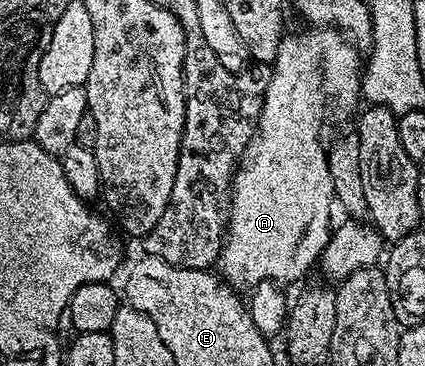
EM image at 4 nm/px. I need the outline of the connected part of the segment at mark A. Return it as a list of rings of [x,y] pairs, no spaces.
[[[304,28],[301,34],[285,33],[284,39],[278,44],[278,56],[271,63],[272,75],[268,78],[268,87],[262,93],[262,109],[258,119],[258,133],[246,147],[246,153],[242,161],[237,165],[236,172],[232,176],[232,188],[230,191],[230,205],[228,208],[228,225],[220,247],[218,259],[218,274],[236,292],[251,291],[259,282],[296,282],[308,269],[315,267],[320,260],[320,254],[326,248],[328,236],[334,229],[332,222],[332,206],[334,210],[334,195],[332,192],[332,177],[328,167],[328,152],[325,143],[320,143],[320,129],[324,126],[324,117],[328,109],[337,102],[340,106],[352,106],[362,98],[362,56],[361,53],[335,28]]]

